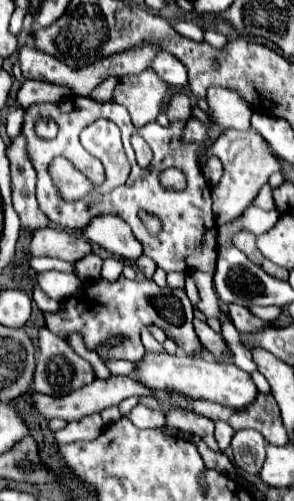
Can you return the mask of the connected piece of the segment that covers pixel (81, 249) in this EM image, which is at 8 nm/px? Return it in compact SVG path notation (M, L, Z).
M38 229L30 243L30 253L34 257L56 257L70 263L76 263L78 259L92 253L92 245L82 237L66 231L56 229Z

